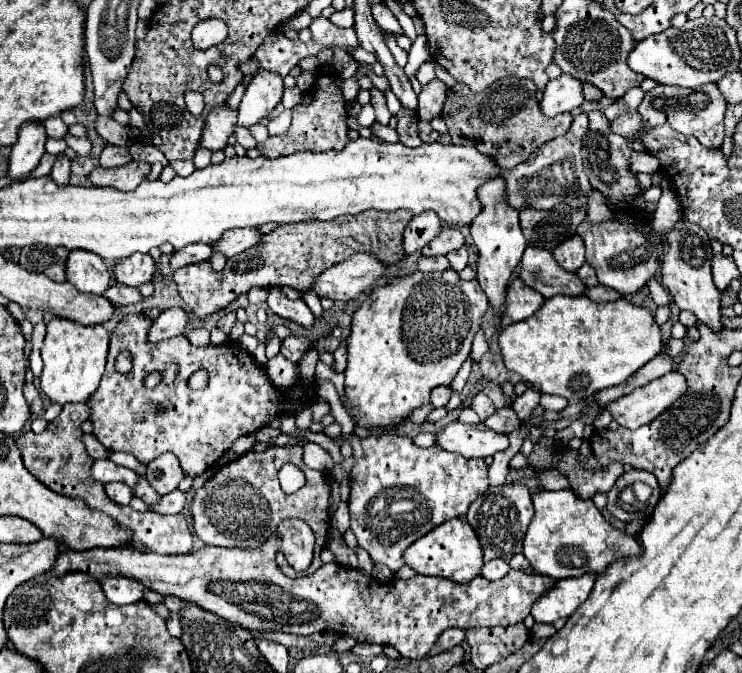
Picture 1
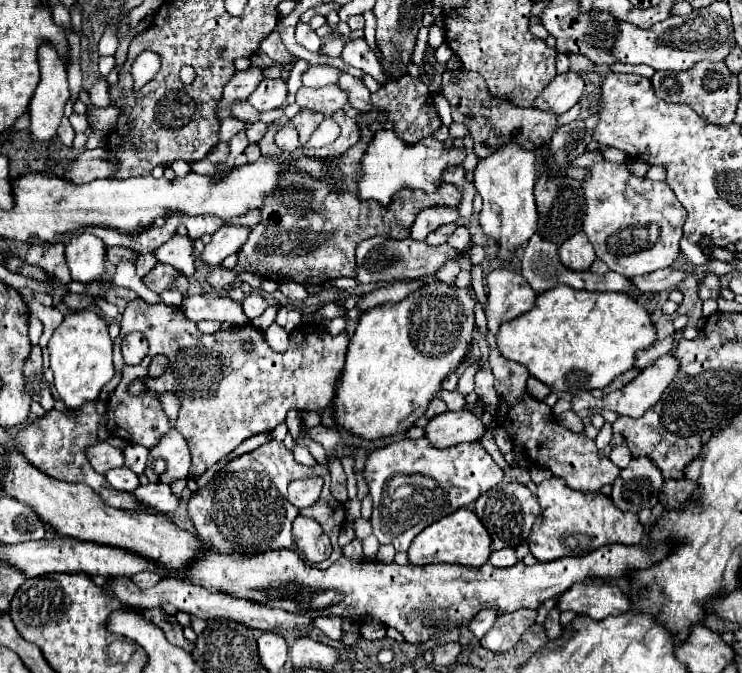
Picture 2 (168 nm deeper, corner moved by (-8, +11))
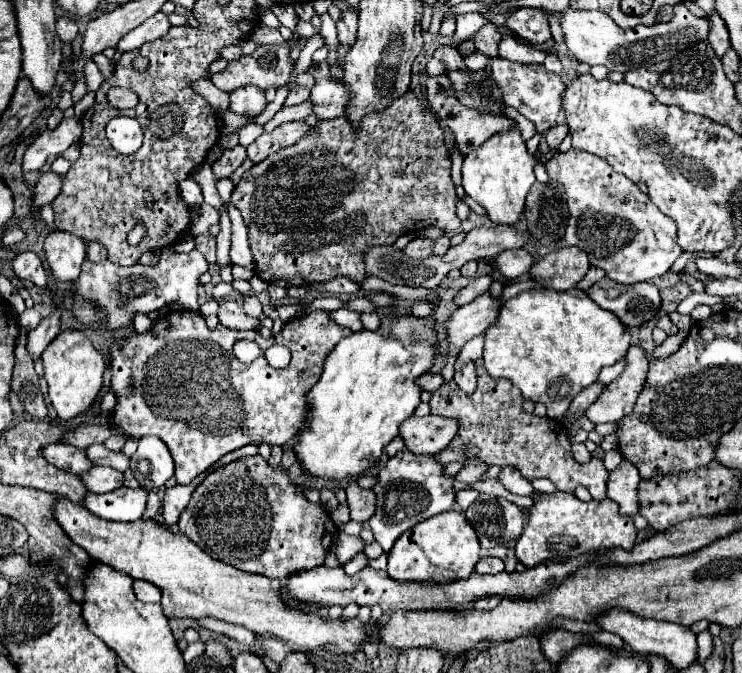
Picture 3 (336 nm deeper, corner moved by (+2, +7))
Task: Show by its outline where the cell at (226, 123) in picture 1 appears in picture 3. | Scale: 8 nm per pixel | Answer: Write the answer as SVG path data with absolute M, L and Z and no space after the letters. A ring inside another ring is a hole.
M257 46L253 56L241 56L239 60L229 62L223 72L211 76L211 82L227 94L249 84L267 90L285 86L291 70L293 62L289 60L289 48Z

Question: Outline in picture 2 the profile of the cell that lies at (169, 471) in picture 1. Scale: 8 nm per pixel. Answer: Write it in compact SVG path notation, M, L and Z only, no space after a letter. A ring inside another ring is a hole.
M173 428L167 436L159 440L157 446L149 450L149 460L145 466L145 476L149 482L173 484L187 478L191 464L191 454L183 436Z

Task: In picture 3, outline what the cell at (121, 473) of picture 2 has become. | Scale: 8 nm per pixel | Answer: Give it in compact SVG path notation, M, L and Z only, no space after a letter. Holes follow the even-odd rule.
M93 466L89 472L81 474L81 478L89 488L89 492L95 492L95 494L113 492L123 486L123 472L117 472L107 466Z

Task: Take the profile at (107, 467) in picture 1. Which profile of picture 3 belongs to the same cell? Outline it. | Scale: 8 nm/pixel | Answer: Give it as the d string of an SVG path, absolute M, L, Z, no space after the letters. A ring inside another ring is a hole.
M61 442L45 446L43 456L47 458L49 464L53 464L65 472L73 472L73 474L83 474L93 466L93 464L89 464L89 458L85 456L85 452L81 448L61 444Z

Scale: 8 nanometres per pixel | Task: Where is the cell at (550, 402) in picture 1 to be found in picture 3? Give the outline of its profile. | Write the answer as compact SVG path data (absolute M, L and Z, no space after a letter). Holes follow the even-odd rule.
M635 344L627 352L627 368L625 372L613 380L605 392L585 410L585 416L593 422L619 422L623 416L633 412L635 400L645 386L649 372L649 358L645 350Z

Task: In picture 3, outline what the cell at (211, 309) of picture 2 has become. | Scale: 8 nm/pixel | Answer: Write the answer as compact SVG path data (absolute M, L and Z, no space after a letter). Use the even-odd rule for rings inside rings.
M225 302L219 306L219 322L225 324L227 328L237 328L237 330L255 330L257 328L257 318L245 316L243 308L237 302Z

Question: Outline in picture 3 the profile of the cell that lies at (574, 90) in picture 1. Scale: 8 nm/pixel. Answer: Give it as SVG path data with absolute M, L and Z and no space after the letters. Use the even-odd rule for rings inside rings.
M479 51L465 57L464 62L473 71L490 66L491 70L493 70L493 80L499 84L499 90L503 94L503 102L507 106L513 106L525 118L529 118L535 124L537 132L545 134L549 128L555 126L559 110L561 110L561 96L563 96L563 92L567 88L559 74L545 72L543 66L531 68L531 66L523 66L519 62L509 62L505 58L492 58Z

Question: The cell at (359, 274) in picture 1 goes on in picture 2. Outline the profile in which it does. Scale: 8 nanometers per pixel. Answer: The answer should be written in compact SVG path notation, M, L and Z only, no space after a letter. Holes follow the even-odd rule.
M457 226L455 232L449 238L449 244L441 246L429 246L425 242L417 242L413 238L405 240L389 240L389 238L369 238L363 240L357 248L357 276L355 280L359 284L369 284L369 282L409 282L409 280L425 280L425 278L435 278L437 270L445 262L455 262L461 258L461 250L469 244L471 234L465 226Z

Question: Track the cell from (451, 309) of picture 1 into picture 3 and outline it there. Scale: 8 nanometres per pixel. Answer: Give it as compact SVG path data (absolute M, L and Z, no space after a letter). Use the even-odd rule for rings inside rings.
M385 314L375 332L361 330L339 340L325 360L323 374L317 386L307 394L309 414L305 428L299 432L299 444L295 444L295 454L301 462L301 468L313 476L343 480L363 474L379 460L383 448L399 434L403 420L413 416L415 408L421 402L423 388L417 388L417 376L429 372L435 364L439 346L437 346L437 322L433 318L421 318L413 314Z

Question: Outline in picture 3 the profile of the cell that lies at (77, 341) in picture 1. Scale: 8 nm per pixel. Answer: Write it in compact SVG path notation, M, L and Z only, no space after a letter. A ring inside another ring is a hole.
M67 328L59 332L57 338L45 348L41 360L45 366L45 380L49 384L49 398L57 416L61 420L71 420L79 412L87 410L101 388L105 362L103 356L95 350L93 342L85 336L85 332L77 328Z

